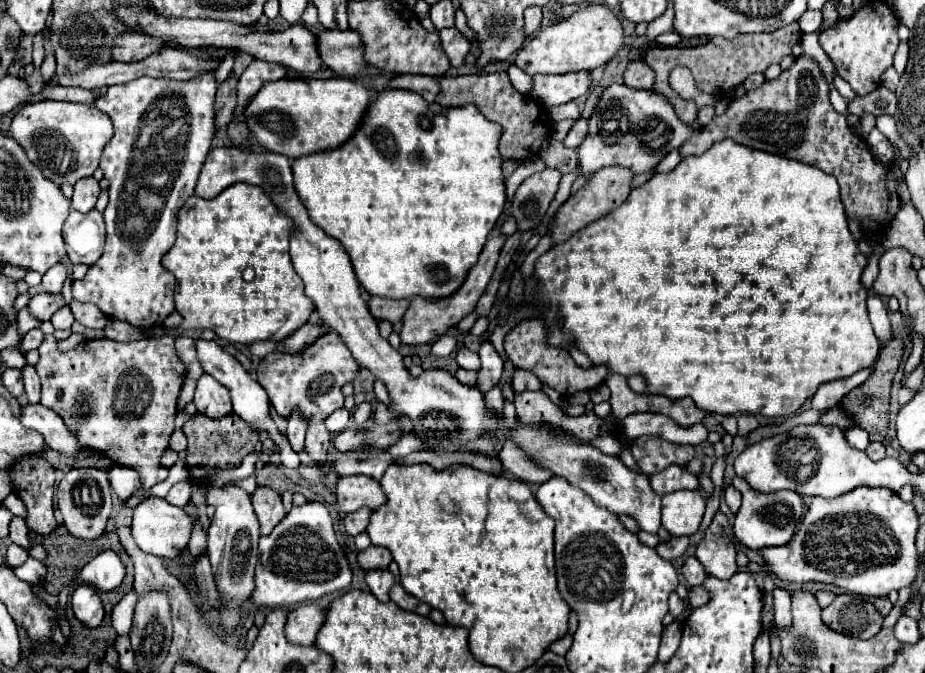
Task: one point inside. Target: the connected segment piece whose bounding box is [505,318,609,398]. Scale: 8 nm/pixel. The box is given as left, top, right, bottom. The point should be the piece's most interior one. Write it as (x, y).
(527, 347)

